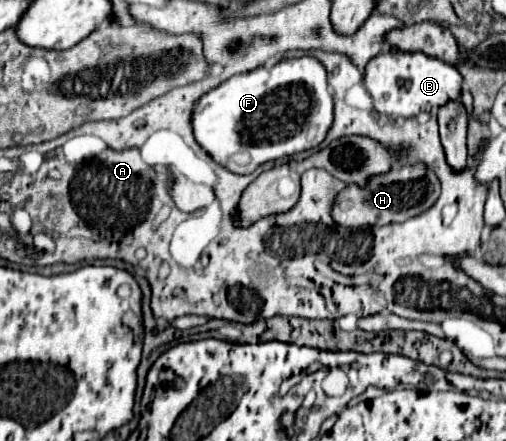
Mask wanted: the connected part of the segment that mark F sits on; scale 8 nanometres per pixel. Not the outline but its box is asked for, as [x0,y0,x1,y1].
[191,57,333,173]

